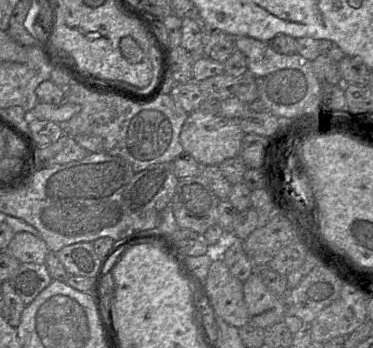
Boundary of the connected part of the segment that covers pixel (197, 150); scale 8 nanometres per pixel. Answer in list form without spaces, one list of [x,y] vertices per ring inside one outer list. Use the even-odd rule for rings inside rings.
[[[200,111],[189,113],[180,133],[183,151],[203,166],[218,166],[223,161],[239,156],[246,135],[239,125],[240,118],[231,118]]]

